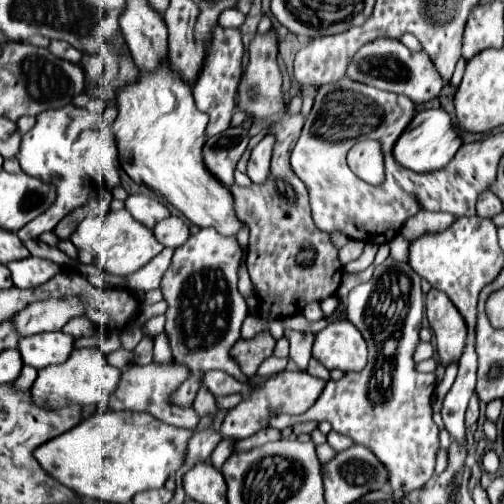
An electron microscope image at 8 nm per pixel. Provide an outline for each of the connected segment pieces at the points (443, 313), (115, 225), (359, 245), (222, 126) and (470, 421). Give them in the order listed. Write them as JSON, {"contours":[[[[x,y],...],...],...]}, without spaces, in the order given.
{"contours":[[[[435,288],[427,294],[427,320],[437,338],[439,362],[447,366],[449,362],[459,360],[465,346],[467,326],[447,294]]],[[[123,208],[119,212],[109,212],[103,218],[103,228],[97,240],[97,248],[95,248],[95,264],[103,272],[109,272],[115,276],[129,276],[131,272],[137,272],[145,264],[149,264],[151,258],[155,258],[163,248],[165,246],[155,240],[153,232],[147,226],[143,226],[141,222],[137,222]]],[[[349,240],[341,250],[339,250],[339,260],[341,264],[349,264],[351,260],[359,258],[361,252],[363,252],[363,242],[357,242],[357,240]]],[[[221,26],[215,28],[209,56],[205,60],[205,66],[203,66],[201,74],[199,74],[199,78],[195,82],[195,90],[193,90],[193,98],[197,102],[197,108],[209,116],[207,136],[215,136],[215,134],[219,134],[219,132],[229,128],[231,116],[233,116],[233,112],[237,108],[235,96],[237,96],[239,80],[241,80],[241,58],[243,58],[243,52],[245,52],[245,48],[243,48],[239,30],[225,30]]],[[[473,396],[469,400],[469,408],[467,408],[467,414],[465,414],[465,426],[473,426],[477,420],[479,420],[479,398]]]]}

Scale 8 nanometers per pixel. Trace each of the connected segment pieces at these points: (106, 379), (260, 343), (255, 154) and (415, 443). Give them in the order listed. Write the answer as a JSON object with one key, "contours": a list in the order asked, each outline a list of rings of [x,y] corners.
{"contours":[[[[75,348],[67,362],[57,366],[45,366],[43,370],[39,370],[37,380],[31,388],[33,402],[41,408],[51,408],[51,410],[71,404],[107,406],[107,400],[115,392],[119,376],[121,372],[107,362],[107,356],[99,348]]],[[[263,332],[251,340],[239,340],[231,348],[231,358],[239,364],[241,372],[247,378],[253,378],[261,362],[273,354],[273,348],[275,348],[273,336],[269,332]]],[[[265,136],[251,152],[251,160],[247,166],[247,176],[255,182],[255,184],[263,184],[267,180],[267,176],[271,174],[269,170],[269,162],[271,162],[271,150],[273,150],[273,136]]],[[[389,256],[375,268],[369,282],[355,286],[347,296],[347,318],[363,334],[369,348],[367,366],[361,372],[353,372],[351,382],[347,378],[329,380],[305,414],[279,414],[271,418],[271,426],[283,430],[297,422],[327,420],[335,432],[367,446],[387,466],[387,484],[393,490],[411,492],[421,488],[433,476],[439,452],[439,428],[431,420],[431,396],[439,378],[437,374],[417,372],[413,362],[423,310],[419,274],[409,264],[395,262]]]]}

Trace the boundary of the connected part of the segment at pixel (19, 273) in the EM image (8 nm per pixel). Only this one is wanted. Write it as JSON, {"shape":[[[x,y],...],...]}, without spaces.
{"shape":[[[35,256],[9,262],[7,268],[11,270],[13,284],[17,288],[35,288],[35,286],[41,286],[47,280],[51,280],[55,274],[61,272],[59,264],[55,264],[51,260],[45,260],[45,258],[35,258]]]}

